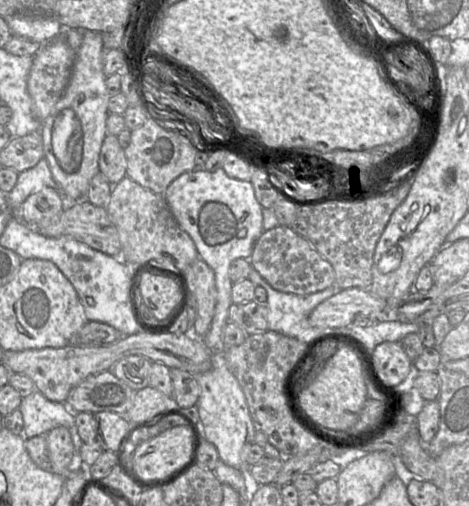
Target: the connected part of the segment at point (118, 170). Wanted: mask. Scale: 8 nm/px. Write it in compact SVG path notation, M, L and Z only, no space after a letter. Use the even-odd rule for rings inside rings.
M107 135L103 141L99 155L99 171L106 176L111 184L117 184L125 178L127 159L124 148L116 135Z

